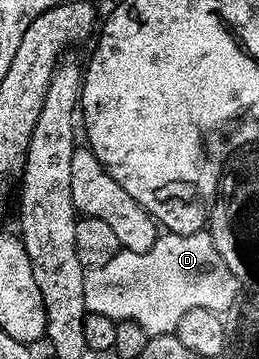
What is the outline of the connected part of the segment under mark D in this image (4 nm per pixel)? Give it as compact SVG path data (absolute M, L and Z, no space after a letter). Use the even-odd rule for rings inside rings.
M210 231L194 232L188 236L167 232L156 235L155 243L146 252L120 250L101 266L90 269L83 277L83 297L88 312L96 312L116 322L135 324L148 337L165 336L174 333L181 318L197 308L226 313L241 287L240 281L235 281L235 276L236 273L220 259Z

